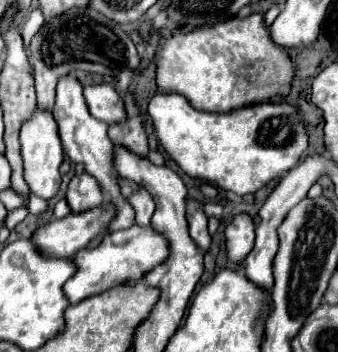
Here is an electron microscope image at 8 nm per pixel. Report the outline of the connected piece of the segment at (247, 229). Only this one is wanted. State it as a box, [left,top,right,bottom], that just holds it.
[226,215,254,263]

